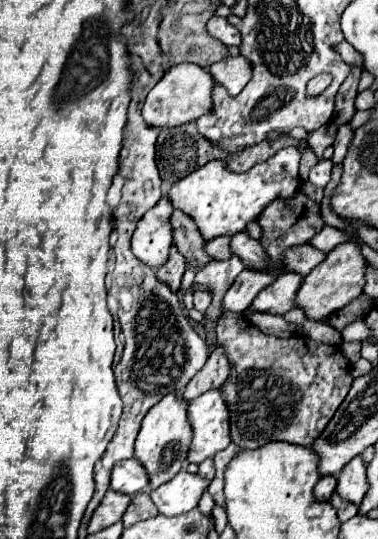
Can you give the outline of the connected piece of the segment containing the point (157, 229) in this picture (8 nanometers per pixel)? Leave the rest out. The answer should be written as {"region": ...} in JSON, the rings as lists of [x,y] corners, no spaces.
{"region":[[[162,196],[162,200],[142,216],[132,234],[134,256],[152,268],[158,268],[168,260],[168,250],[172,244],[172,228],[168,222],[170,214],[170,200]]]}

